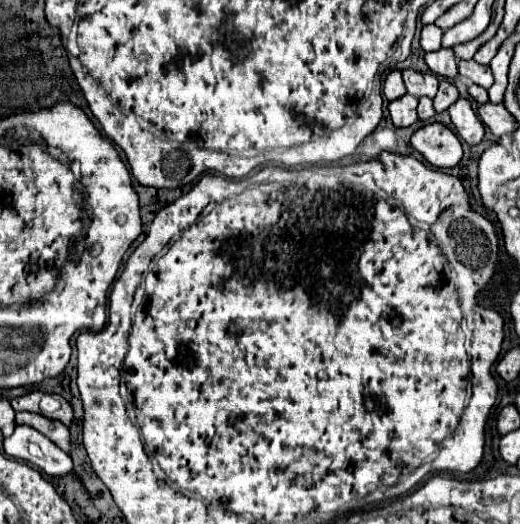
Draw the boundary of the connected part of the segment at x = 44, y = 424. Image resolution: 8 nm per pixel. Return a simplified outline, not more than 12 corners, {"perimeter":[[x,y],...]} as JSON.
{"perimeter":[[16,413],[28,425],[70,453],[70,431],[40,413]]}

